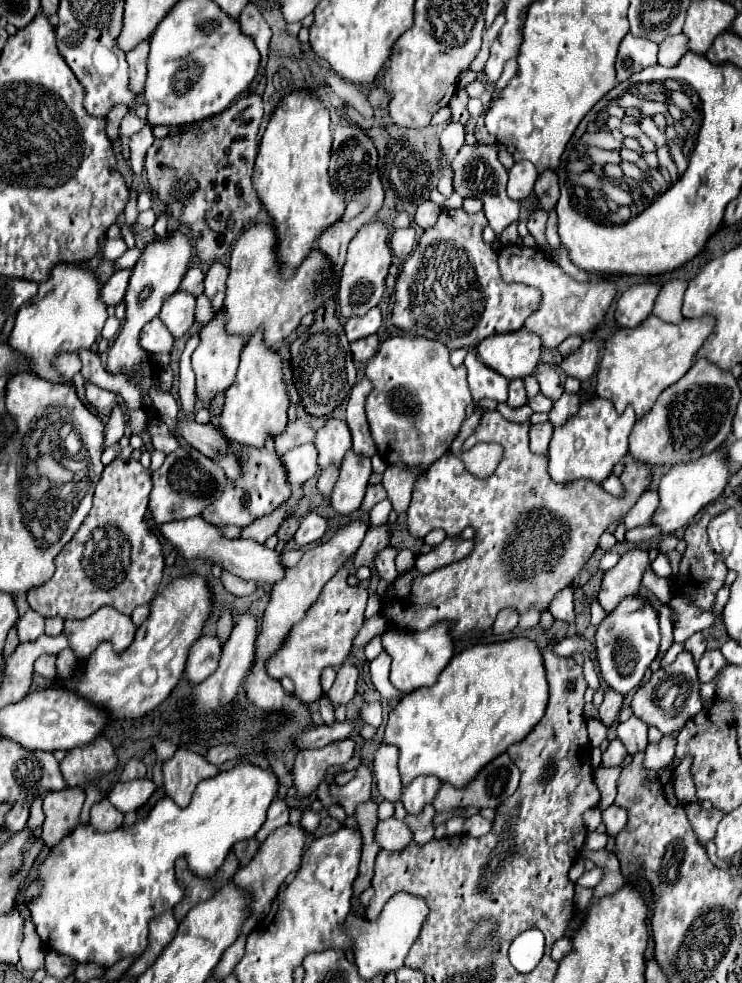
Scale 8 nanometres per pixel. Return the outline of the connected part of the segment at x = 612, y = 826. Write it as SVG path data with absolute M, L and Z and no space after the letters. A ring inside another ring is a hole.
M615 804L609 806L607 810L603 810L603 824L607 826L609 836L617 836L627 824L627 810Z

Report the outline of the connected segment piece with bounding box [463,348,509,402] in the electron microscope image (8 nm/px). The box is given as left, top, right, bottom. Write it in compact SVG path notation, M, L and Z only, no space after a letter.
M469 348L469 354L465 358L465 368L469 374L469 388L473 394L473 400L479 402L481 398L493 398L497 402L507 400L507 384L509 380L497 374L495 370L487 368L479 358L475 348Z

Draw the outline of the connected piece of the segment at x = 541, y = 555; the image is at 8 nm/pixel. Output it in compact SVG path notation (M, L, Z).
M497 410L487 412L481 420L481 426L463 442L463 452L473 448L479 442L497 442L505 448L505 456L497 466L495 474L489 478L473 476L463 460L451 452L443 454L423 476L417 478L417 486L413 488L413 500L407 510L407 530L411 536L421 538L431 530L445 530L447 536L457 536L459 530L471 526L475 530L473 536L473 552L459 562L453 562L447 568L439 568L431 574L421 574L417 568L401 574L383 596L383 618L407 632L421 632L439 622L449 622L449 634L457 636L469 632L473 628L485 630L491 628L499 610L515 608L519 614L527 612L531 606L541 612L549 608L553 596L573 582L575 576L583 570L593 550L597 548L599 536L611 526L617 524L637 502L637 498L647 490L651 482L649 466L635 462L629 454L625 456L625 470L619 476L625 486L625 496L615 498L607 494L599 484L591 480L575 480L567 484L557 484L547 472L547 458L537 456L529 450L529 430L531 422L513 424L505 420Z

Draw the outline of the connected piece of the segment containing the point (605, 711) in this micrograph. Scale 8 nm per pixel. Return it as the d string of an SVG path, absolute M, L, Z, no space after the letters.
M609 688L605 692L605 698L603 698L601 706L599 706L599 718L601 718L601 722L605 726L613 726L615 720L617 720L617 716L619 716L621 706L623 706L623 696Z

